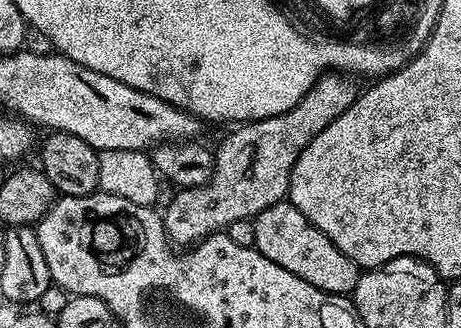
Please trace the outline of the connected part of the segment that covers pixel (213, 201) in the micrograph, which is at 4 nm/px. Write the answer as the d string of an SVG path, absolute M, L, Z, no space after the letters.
M327 71L304 95L304 99L300 99L300 103L296 103L296 107L292 107L288 112L272 115L268 119L248 121L231 128L234 130L219 143L218 149L213 150L214 170L208 183L191 189L178 189L175 197L167 203L164 224L171 246L193 247L205 237L229 230L233 221L249 222L257 217L260 211L283 200L290 192L292 167L304 147L308 147L308 143L312 143L312 139L316 139L316 135L320 135L320 131L324 131L324 127L328 127L328 123L332 123L332 119L341 115L358 97L359 86L354 86L350 81L353 80L349 76Z

